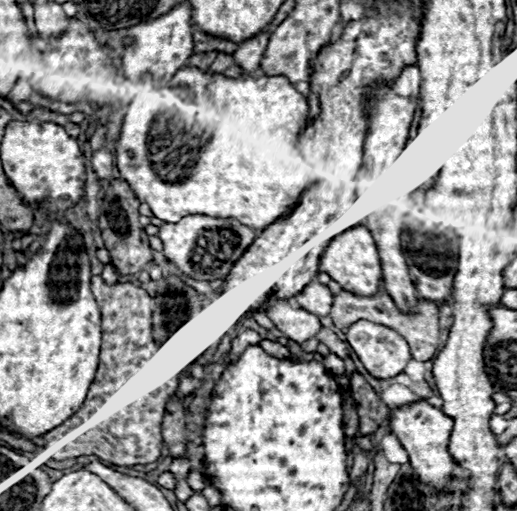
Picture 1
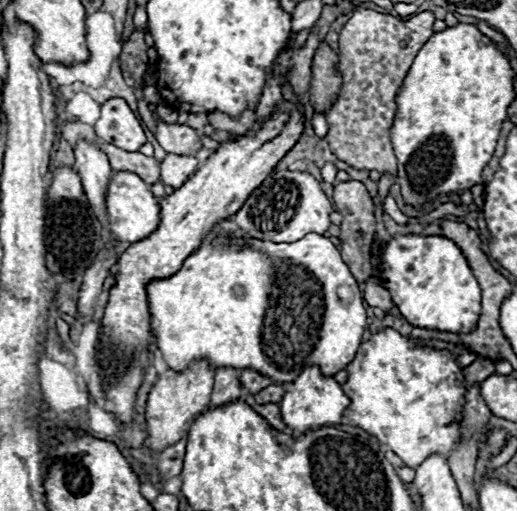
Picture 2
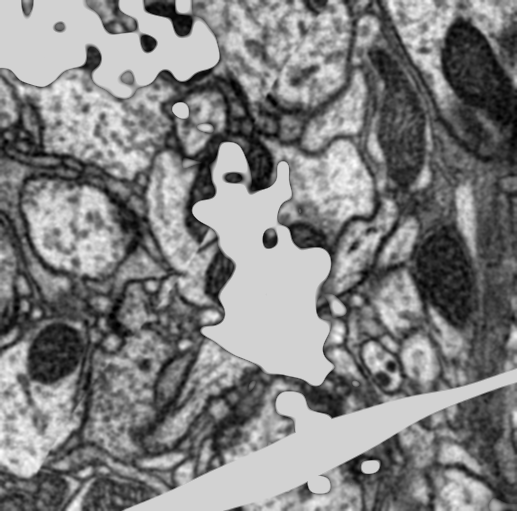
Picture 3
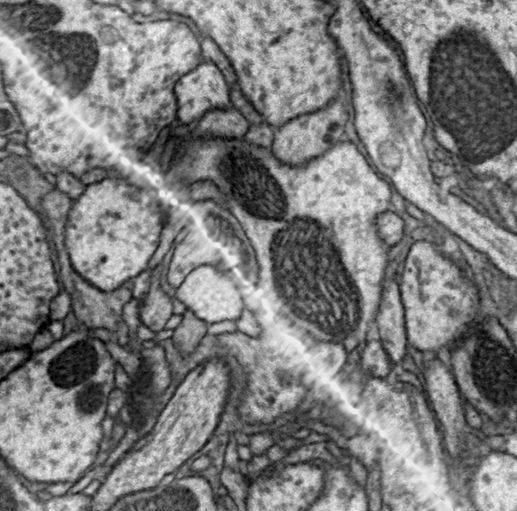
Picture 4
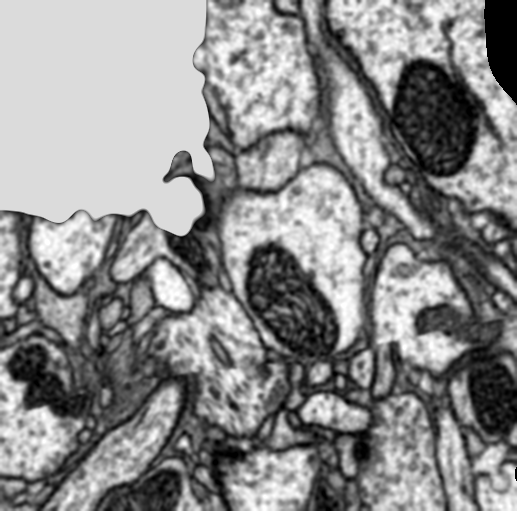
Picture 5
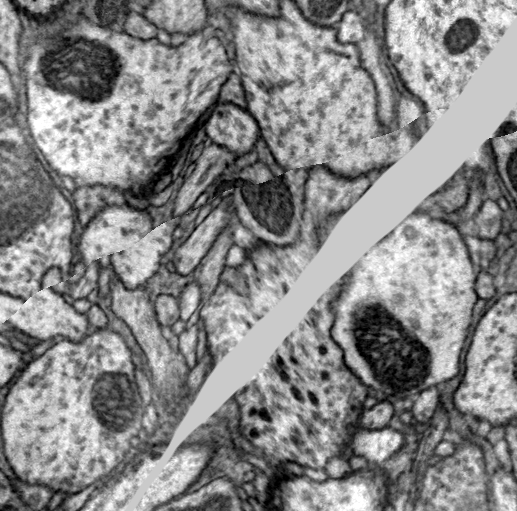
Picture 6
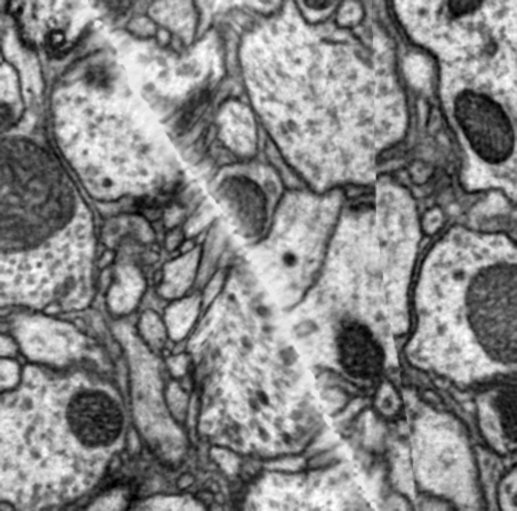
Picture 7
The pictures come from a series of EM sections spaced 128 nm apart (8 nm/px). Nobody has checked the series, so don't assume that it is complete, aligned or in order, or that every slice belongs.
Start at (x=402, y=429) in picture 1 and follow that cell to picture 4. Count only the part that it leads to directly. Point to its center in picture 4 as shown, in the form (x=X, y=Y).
(x=514, y=498)

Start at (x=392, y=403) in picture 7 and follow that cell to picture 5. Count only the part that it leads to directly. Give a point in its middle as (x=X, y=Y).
(x=362, y=372)

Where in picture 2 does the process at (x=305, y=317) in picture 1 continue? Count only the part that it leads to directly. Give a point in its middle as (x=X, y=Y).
(x=179, y=138)

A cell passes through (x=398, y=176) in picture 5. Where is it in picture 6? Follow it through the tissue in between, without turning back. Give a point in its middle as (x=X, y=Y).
(x=488, y=222)

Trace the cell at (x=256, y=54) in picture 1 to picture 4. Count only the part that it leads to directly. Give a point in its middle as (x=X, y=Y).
(x=262, y=135)

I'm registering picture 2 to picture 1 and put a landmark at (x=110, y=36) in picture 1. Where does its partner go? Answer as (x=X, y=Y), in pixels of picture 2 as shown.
(x=362, y=429)

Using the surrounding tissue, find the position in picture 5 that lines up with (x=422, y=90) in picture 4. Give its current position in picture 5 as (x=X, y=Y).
(x=392, y=98)

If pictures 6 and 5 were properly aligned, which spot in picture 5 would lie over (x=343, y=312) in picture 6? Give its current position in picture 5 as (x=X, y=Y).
(x=248, y=290)

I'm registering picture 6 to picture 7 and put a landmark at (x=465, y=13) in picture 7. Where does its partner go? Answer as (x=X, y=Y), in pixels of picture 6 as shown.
(x=456, y=58)

